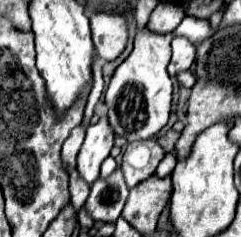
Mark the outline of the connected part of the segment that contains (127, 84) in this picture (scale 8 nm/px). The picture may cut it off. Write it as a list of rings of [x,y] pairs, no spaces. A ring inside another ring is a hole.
[[[186,16],[180,26],[166,36],[152,34],[146,28],[136,34],[132,54],[116,68],[106,88],[108,120],[118,136],[124,136],[128,142],[154,138],[168,124],[172,102],[172,80],[166,72],[166,66],[170,62],[170,40],[174,36],[186,36],[190,42],[202,42],[212,34],[214,30],[210,28],[208,20],[198,20],[192,16]]]

